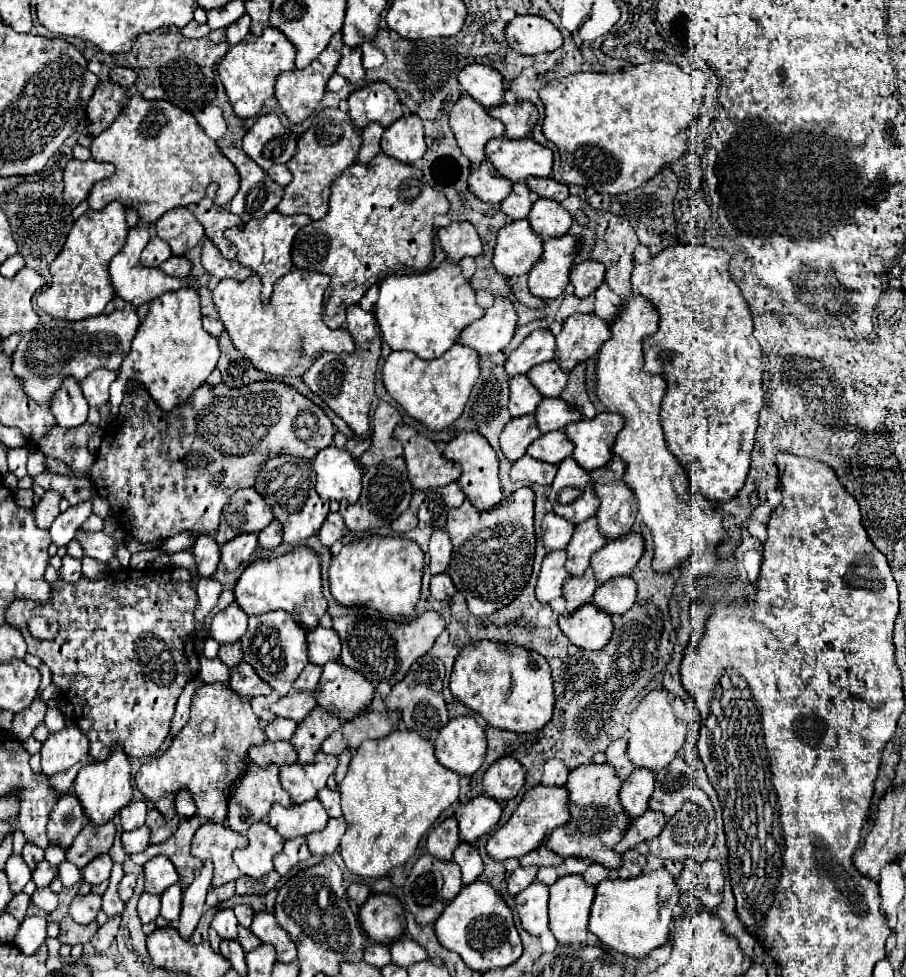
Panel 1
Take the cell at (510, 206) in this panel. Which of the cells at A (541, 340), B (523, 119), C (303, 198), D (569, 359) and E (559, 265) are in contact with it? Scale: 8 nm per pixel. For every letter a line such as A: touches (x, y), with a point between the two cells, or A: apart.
A: apart
B: apart
C: apart
D: apart
E: apart

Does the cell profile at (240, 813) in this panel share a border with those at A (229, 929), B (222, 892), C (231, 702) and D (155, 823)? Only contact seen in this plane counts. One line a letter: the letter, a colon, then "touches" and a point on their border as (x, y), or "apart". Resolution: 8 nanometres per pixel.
A: apart
B: apart
C: touches (230, 787)
D: apart

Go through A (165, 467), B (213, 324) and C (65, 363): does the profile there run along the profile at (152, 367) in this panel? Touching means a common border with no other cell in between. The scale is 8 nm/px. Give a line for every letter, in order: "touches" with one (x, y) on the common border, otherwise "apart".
A: touches (151, 397)
B: touches (201, 317)
C: touches (129, 348)

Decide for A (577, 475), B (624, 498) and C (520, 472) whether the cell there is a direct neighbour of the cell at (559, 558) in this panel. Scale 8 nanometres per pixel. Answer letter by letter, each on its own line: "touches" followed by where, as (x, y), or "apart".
A: apart
B: apart
C: apart

